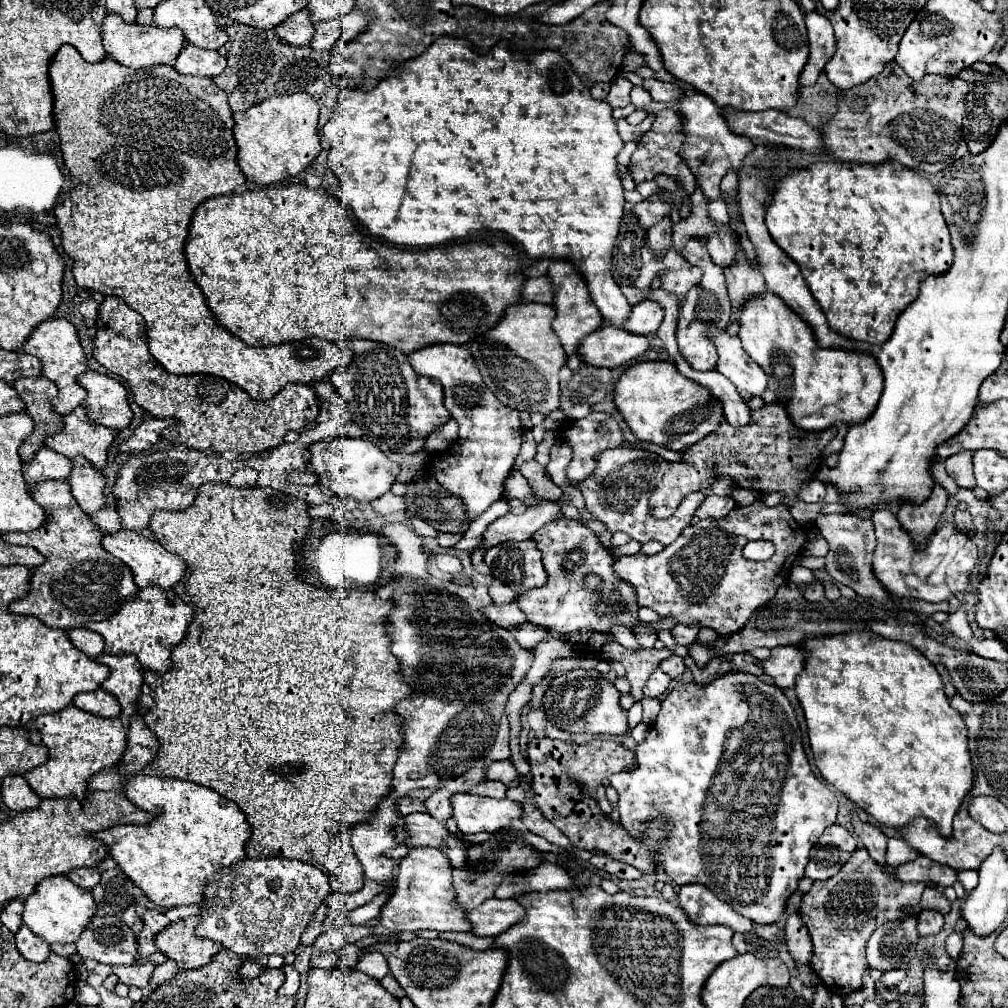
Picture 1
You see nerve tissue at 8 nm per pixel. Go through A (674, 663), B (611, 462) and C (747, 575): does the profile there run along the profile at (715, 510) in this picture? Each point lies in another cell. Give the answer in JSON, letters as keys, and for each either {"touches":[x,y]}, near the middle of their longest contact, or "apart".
{"A":"apart","B":{"touches":[698,506]},"C":{"touches":[716,518]}}

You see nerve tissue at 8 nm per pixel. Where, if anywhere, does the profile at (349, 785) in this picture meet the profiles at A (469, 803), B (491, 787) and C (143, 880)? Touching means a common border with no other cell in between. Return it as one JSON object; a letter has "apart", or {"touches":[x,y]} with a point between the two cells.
{"A":"apart","B":"apart","C":{"touches":[218,793]}}

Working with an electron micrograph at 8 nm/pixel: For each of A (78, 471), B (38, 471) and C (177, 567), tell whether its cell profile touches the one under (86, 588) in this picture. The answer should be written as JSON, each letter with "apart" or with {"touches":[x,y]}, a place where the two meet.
{"A":{"touches":[76,500]},"B":{"touches":[47,480]},"C":{"touches":[121,560]}}

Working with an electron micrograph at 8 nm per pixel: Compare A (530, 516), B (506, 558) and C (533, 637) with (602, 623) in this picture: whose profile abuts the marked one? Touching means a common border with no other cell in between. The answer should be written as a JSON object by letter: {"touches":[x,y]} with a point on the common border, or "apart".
{"A":{"touches":[541,526]},"B":{"touches":[543,566]},"C":{"touches":[542,626]}}

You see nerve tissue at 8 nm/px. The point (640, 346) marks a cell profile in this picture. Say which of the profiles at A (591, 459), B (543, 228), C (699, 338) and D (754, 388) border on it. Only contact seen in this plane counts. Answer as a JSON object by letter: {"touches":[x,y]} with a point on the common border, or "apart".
{"A":"apart","B":{"touches":[614,325]},"C":"apart","D":"apart"}

